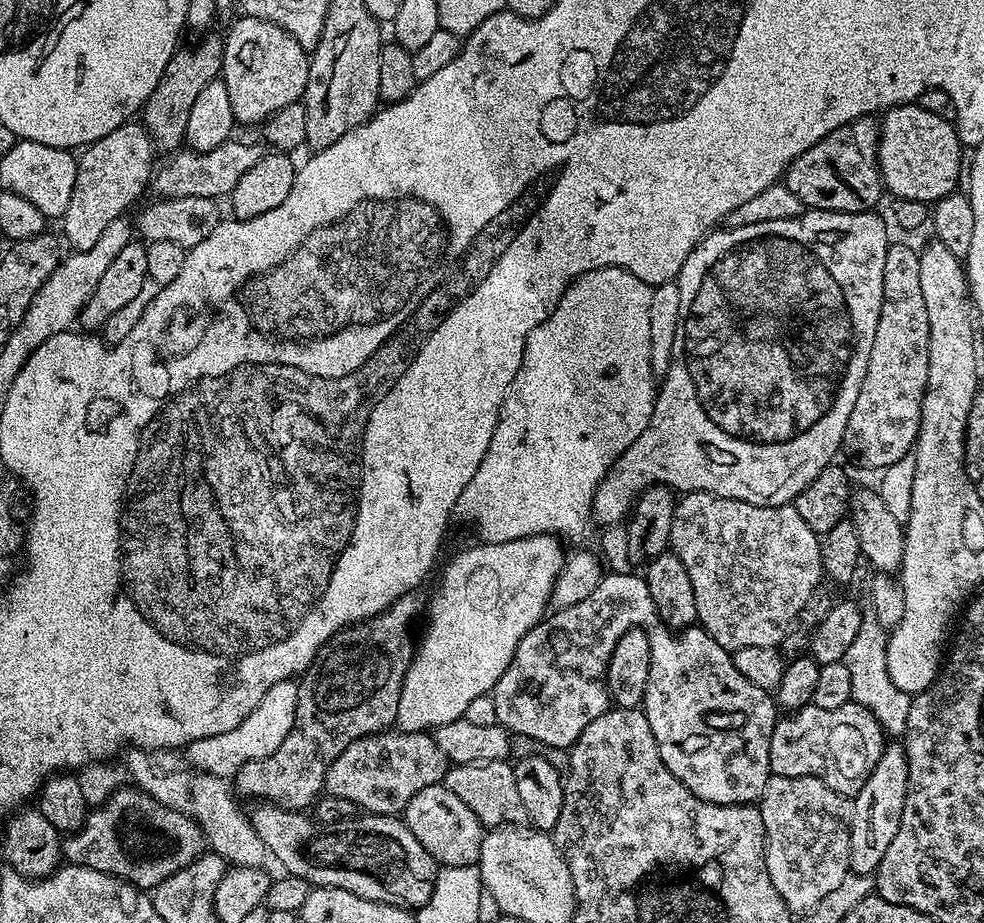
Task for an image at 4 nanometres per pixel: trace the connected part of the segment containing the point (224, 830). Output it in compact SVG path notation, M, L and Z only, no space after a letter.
M132 748L127 756L126 772L131 783L166 807L178 810L194 820L203 831L207 847L223 857L229 865L264 871L275 867L276 855L258 837L246 812L232 801L234 792L225 777L193 768L176 750Z

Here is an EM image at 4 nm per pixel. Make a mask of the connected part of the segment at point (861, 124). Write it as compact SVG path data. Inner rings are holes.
M875 115L860 116L846 126L838 126L826 138L814 142L810 150L790 162L786 183L798 194L805 209L821 212L871 212L880 195L885 195L880 176L880 126Z

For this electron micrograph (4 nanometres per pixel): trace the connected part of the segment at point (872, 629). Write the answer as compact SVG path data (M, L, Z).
M865 615L858 630L858 638L854 638L850 650L846 650L843 662L846 670L850 670L852 700L869 708L889 737L900 738L908 728L906 718L910 718L912 696L894 686L894 681L890 678L890 670L886 666L888 637L889 633L876 621L875 616Z

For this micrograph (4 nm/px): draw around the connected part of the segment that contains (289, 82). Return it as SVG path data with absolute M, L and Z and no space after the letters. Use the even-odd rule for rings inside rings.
M241 15L233 19L224 41L222 79L230 94L230 110L236 124L259 126L282 106L297 103L308 81L309 53L282 26L269 20Z

